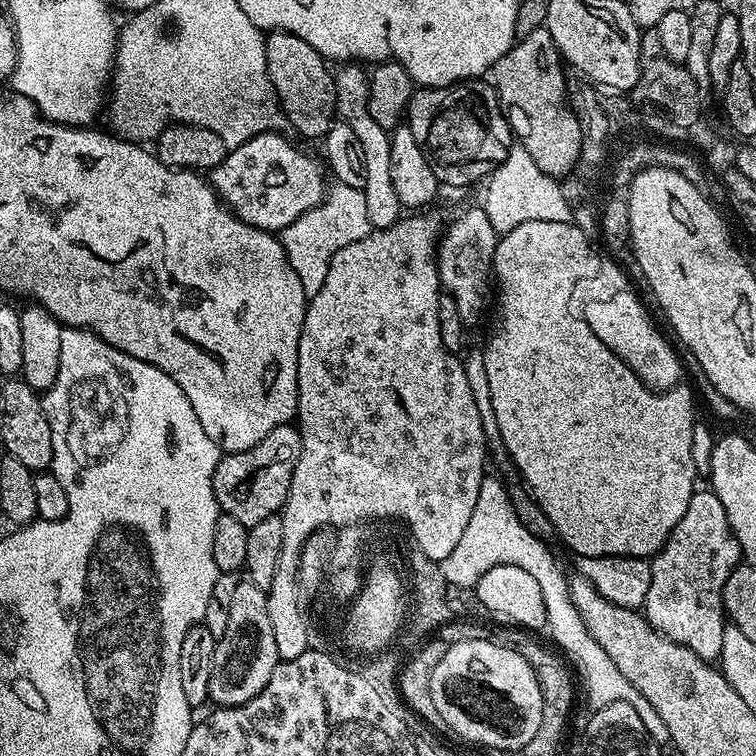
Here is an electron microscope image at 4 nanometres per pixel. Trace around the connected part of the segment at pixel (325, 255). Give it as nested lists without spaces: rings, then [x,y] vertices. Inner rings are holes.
[[[339,182],[329,183],[320,204],[311,208],[309,212],[302,213],[278,236],[290,266],[294,266],[294,274],[298,274],[305,297],[311,298],[318,294],[318,290],[322,290],[330,258],[334,258],[334,254],[338,254],[342,246],[350,246],[350,242],[366,238],[366,234],[373,230],[370,218],[366,214],[366,198],[363,191]]]

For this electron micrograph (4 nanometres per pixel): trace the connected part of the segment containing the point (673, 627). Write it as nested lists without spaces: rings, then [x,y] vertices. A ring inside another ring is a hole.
[[[697,490],[692,493],[686,514],[682,514],[678,526],[670,530],[666,542],[650,561],[650,590],[642,607],[648,625],[666,638],[694,650],[698,658],[719,661],[724,633],[722,593],[726,578],[740,567],[742,553],[726,518],[726,510],[715,492]]]

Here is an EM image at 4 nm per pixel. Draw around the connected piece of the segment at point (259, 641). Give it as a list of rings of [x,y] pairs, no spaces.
[[[247,578],[241,579],[234,598],[231,599],[226,634],[217,639],[216,649],[212,651],[212,664],[206,673],[210,682],[209,701],[222,708],[239,708],[241,704],[250,702],[250,698],[257,696],[266,686],[266,682],[270,682],[270,674],[274,674],[280,661],[278,646],[274,643],[274,629],[270,626],[268,594],[258,590],[258,586],[251,584]]]

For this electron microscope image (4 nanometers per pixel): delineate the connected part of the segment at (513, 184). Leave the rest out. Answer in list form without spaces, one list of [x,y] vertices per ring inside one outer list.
[[[519,144],[508,149],[506,158],[487,177],[483,188],[482,207],[486,218],[490,218],[490,226],[494,226],[498,234],[514,230],[514,226],[522,226],[522,222],[569,222],[573,219],[574,209],[564,196],[561,181],[538,170],[534,158]]]

